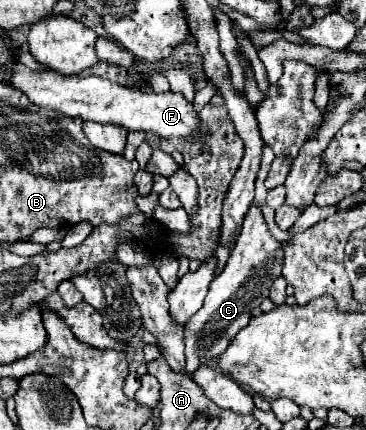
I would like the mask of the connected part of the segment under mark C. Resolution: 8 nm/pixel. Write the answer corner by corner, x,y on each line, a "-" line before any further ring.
251,205
241,225
233,253
227,259
227,265
211,281
203,307
185,325
185,357
187,357
185,371
187,373
193,373
201,363
205,363
205,359
215,359
227,349
231,339
243,327
247,327
251,319
251,311
259,307
263,299
267,299
269,285
273,283
273,277
279,277
279,275
281,275
281,245
277,239
269,235
259,207

